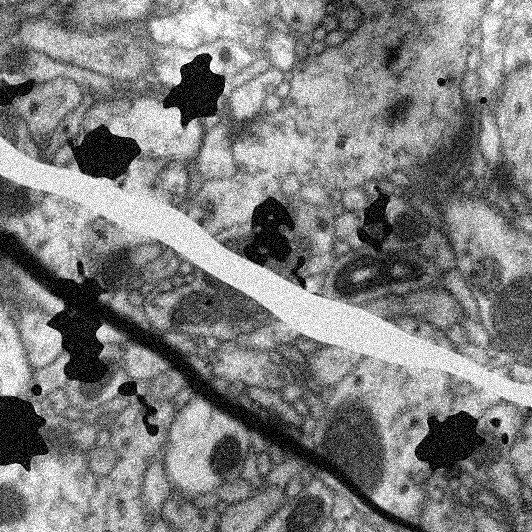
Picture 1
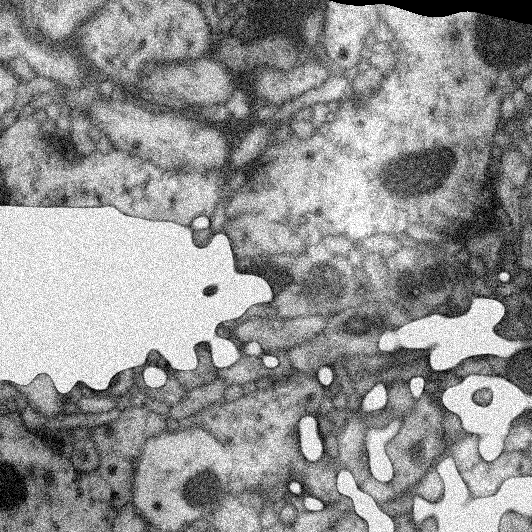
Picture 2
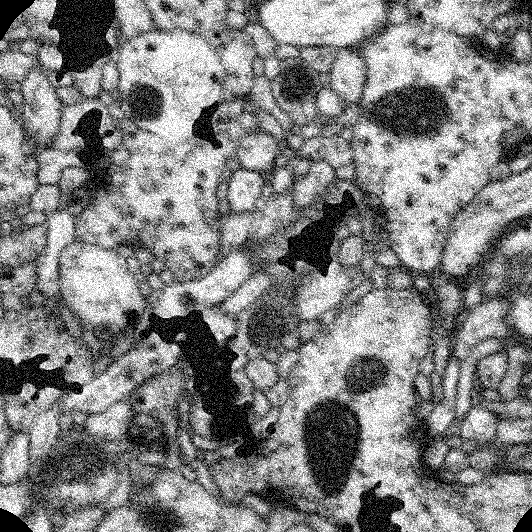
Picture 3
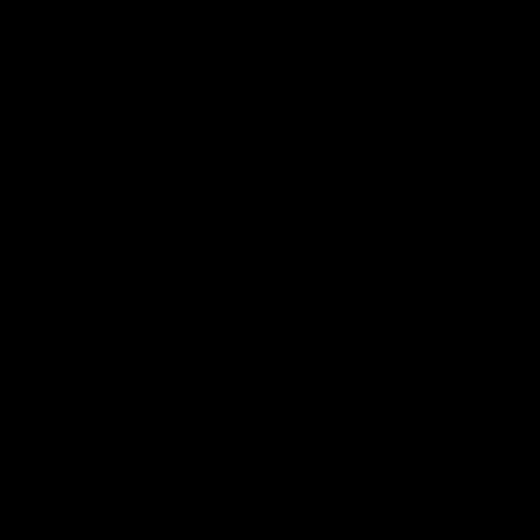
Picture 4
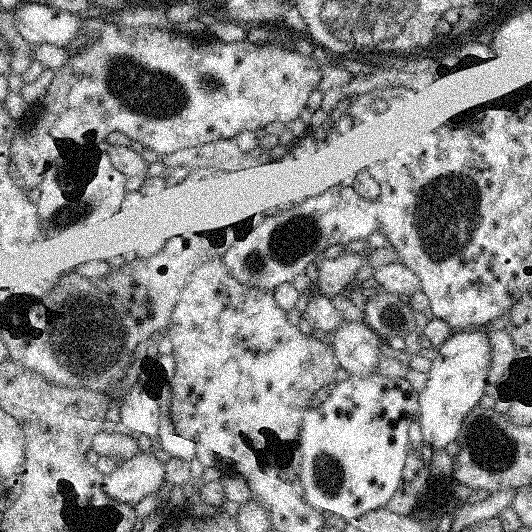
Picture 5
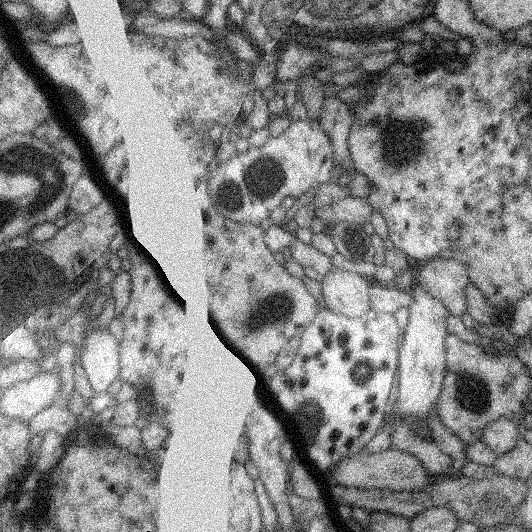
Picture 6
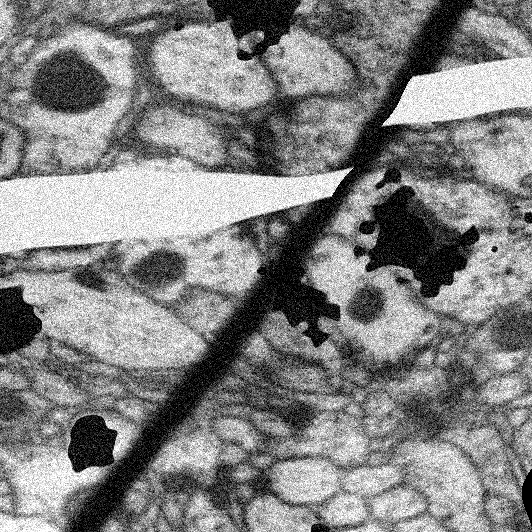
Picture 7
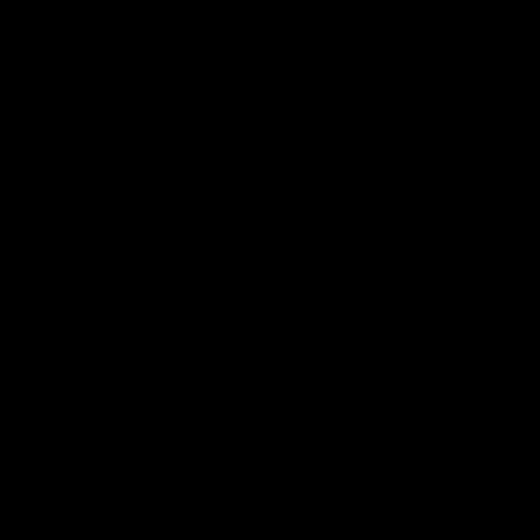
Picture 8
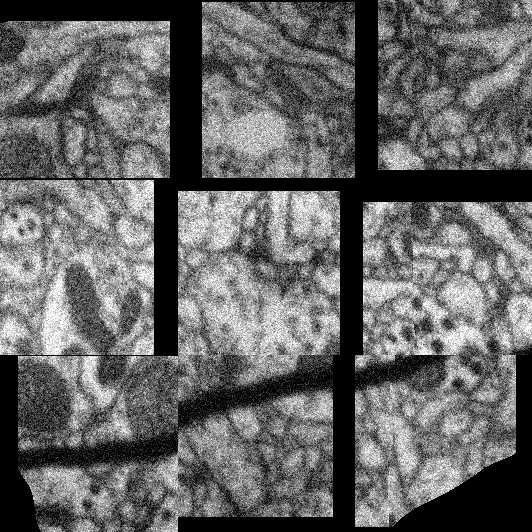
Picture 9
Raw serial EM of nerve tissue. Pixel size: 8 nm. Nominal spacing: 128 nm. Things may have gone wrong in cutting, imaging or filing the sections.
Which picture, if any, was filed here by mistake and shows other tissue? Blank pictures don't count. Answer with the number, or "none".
7

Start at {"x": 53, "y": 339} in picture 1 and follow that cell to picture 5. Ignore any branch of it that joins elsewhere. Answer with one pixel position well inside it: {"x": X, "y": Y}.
{"x": 396, "y": 279}

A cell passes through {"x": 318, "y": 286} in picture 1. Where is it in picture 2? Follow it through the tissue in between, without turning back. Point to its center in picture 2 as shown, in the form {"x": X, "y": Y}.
{"x": 283, "y": 335}

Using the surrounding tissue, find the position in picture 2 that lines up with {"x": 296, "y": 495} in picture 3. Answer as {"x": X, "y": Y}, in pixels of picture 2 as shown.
{"x": 478, "y": 179}

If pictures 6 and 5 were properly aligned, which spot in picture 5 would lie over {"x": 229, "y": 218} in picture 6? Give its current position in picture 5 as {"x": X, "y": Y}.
{"x": 249, "y": 283}

